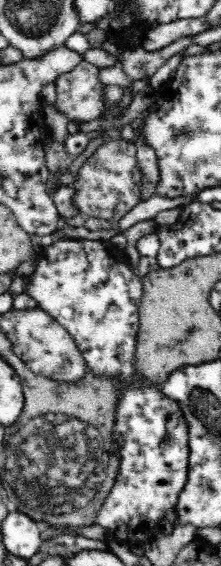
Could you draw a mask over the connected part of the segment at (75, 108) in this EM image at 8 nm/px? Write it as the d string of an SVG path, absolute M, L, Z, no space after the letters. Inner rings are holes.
M82 60L72 71L59 75L56 82L55 108L72 121L94 121L104 113L104 86L98 76L99 68Z

